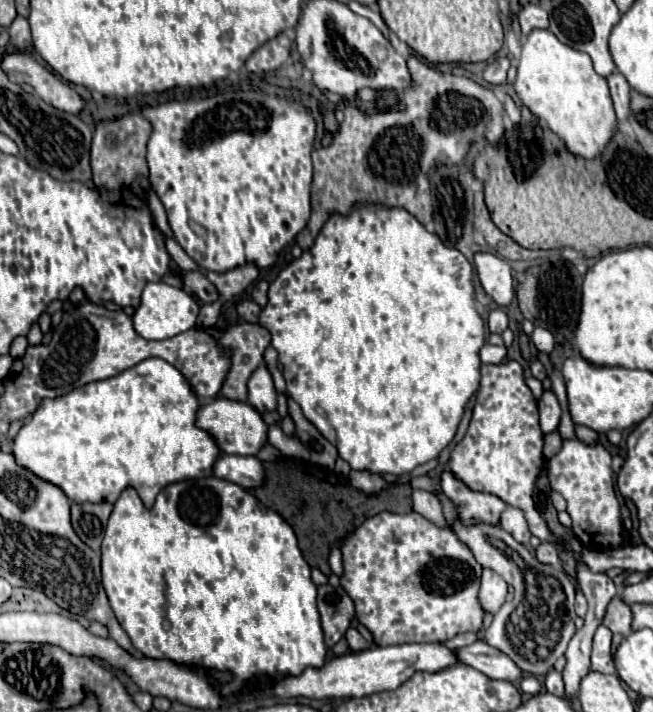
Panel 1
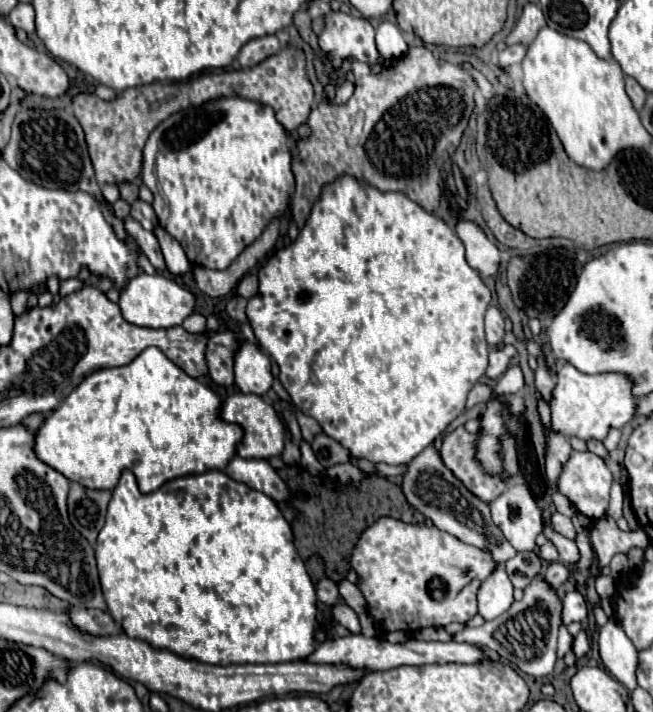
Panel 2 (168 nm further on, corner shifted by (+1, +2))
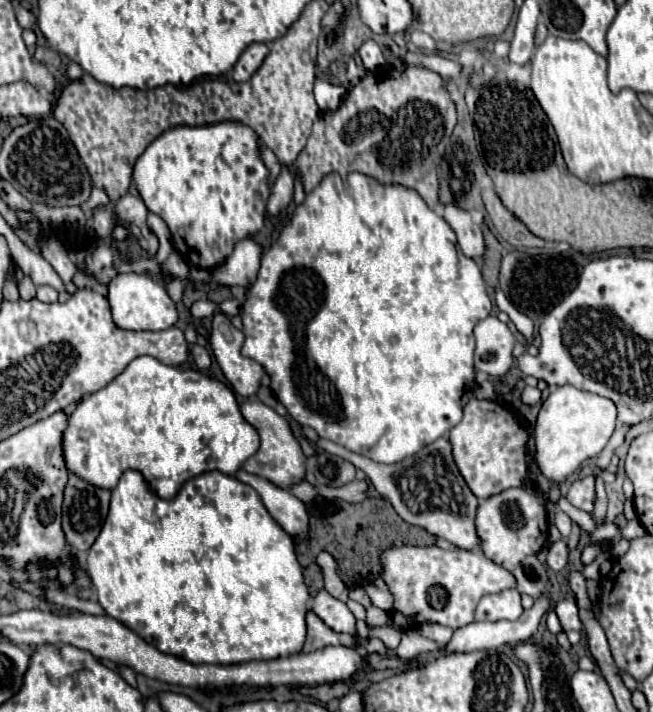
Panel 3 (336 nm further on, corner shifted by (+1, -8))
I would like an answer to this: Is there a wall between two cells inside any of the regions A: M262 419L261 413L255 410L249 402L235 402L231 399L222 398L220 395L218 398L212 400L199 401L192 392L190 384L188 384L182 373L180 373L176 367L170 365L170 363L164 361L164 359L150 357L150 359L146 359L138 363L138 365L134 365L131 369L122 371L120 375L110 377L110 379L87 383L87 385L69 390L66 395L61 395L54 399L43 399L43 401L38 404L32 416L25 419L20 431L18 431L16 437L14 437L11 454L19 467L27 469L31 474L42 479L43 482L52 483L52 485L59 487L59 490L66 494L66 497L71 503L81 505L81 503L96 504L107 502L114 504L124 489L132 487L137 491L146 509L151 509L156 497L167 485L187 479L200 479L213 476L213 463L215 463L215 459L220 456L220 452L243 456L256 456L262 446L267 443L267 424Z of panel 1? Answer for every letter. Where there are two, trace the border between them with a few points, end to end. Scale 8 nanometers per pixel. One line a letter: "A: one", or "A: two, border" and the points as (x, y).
A: two, border (200, 401), (194, 416), (194, 423), (211, 437), (220, 451)

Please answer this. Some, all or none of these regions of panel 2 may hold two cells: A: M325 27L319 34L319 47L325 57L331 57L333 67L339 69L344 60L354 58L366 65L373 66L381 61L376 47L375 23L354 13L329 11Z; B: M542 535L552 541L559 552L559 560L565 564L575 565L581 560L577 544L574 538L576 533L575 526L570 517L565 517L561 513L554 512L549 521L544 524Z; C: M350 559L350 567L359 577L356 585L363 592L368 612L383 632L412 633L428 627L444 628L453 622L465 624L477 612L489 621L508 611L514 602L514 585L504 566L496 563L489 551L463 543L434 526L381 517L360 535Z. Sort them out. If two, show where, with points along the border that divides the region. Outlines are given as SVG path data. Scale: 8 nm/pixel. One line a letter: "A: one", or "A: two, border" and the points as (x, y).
A: one
B: two, border (548, 521), (555, 531), (573, 540)
C: two, border (500, 566), (478, 587), (475, 595), (478, 611)

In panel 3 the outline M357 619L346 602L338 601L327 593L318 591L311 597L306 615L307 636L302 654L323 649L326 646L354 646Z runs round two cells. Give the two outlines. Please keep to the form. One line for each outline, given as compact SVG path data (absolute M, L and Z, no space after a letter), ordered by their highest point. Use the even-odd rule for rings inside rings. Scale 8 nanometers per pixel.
M321 590L317 596L312 596L310 608L333 631L353 636L357 633L357 619L346 602L331 597L327 591Z
M310 608L306 615L307 636L302 654L323 649L326 646L354 646L354 637L346 633L337 633L321 621L321 618Z

